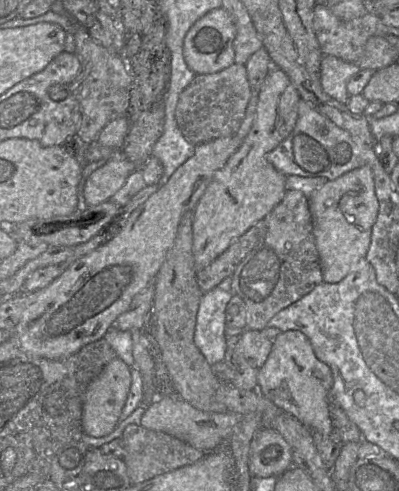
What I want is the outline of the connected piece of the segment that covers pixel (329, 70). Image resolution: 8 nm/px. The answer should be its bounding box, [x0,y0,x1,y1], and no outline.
[320,56,360,104]

